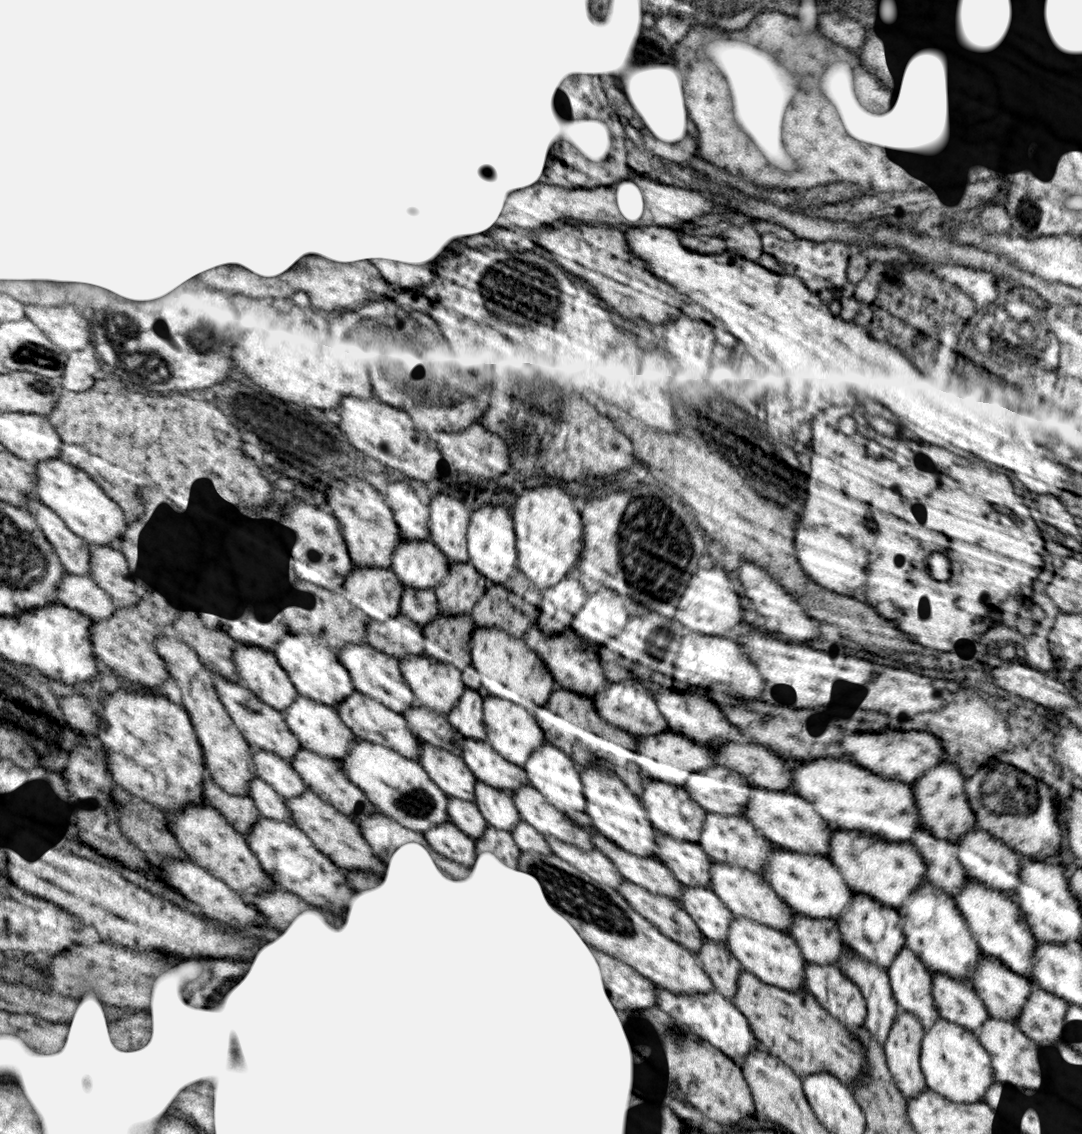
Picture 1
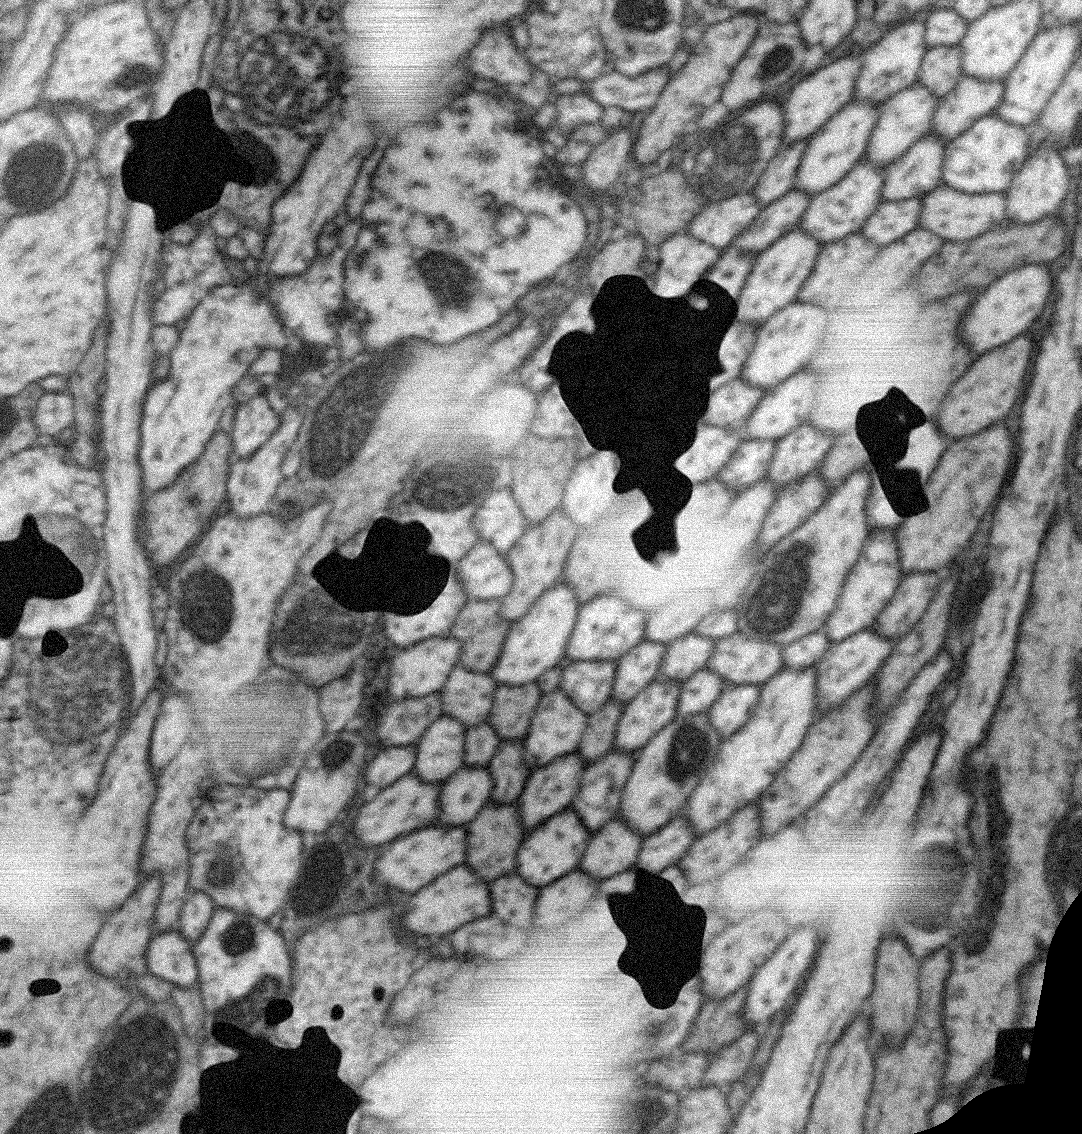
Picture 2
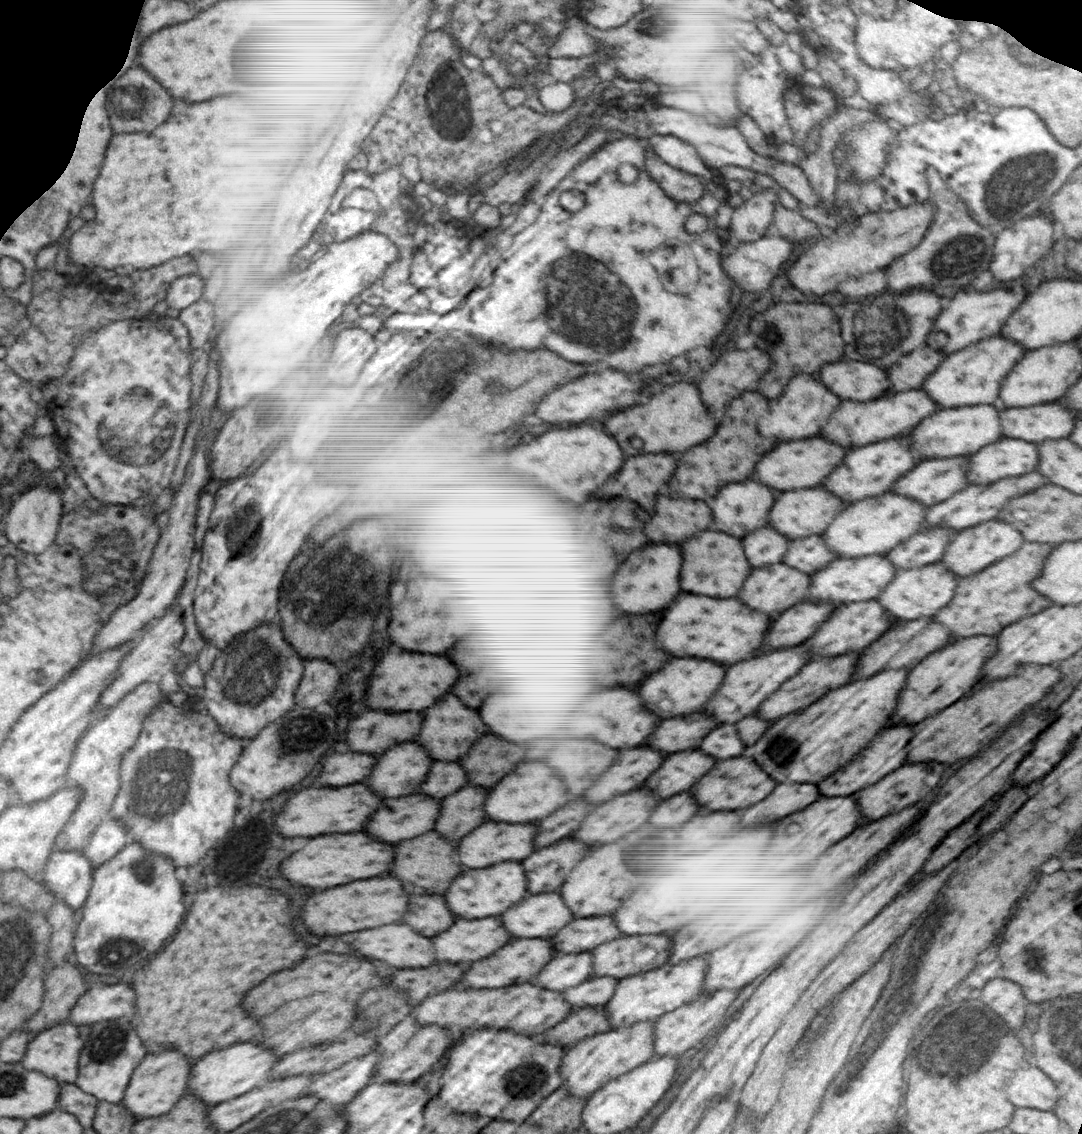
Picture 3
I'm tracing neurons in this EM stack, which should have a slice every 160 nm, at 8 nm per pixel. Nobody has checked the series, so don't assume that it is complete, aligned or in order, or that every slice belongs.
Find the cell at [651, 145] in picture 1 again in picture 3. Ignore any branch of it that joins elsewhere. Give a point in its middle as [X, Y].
[183, 294]

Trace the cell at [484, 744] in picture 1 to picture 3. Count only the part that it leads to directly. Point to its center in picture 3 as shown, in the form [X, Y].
[633, 768]

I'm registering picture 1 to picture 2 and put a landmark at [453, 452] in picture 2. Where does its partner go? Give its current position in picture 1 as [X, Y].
[668, 537]

